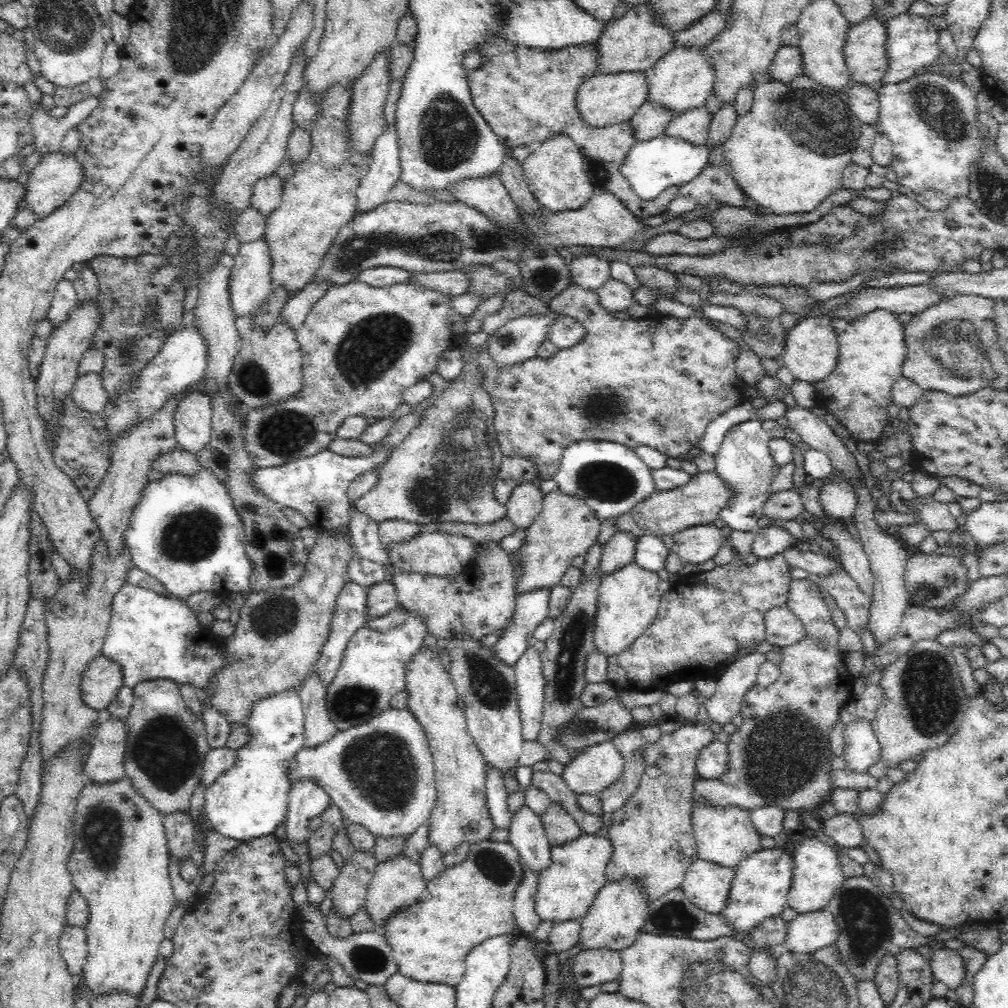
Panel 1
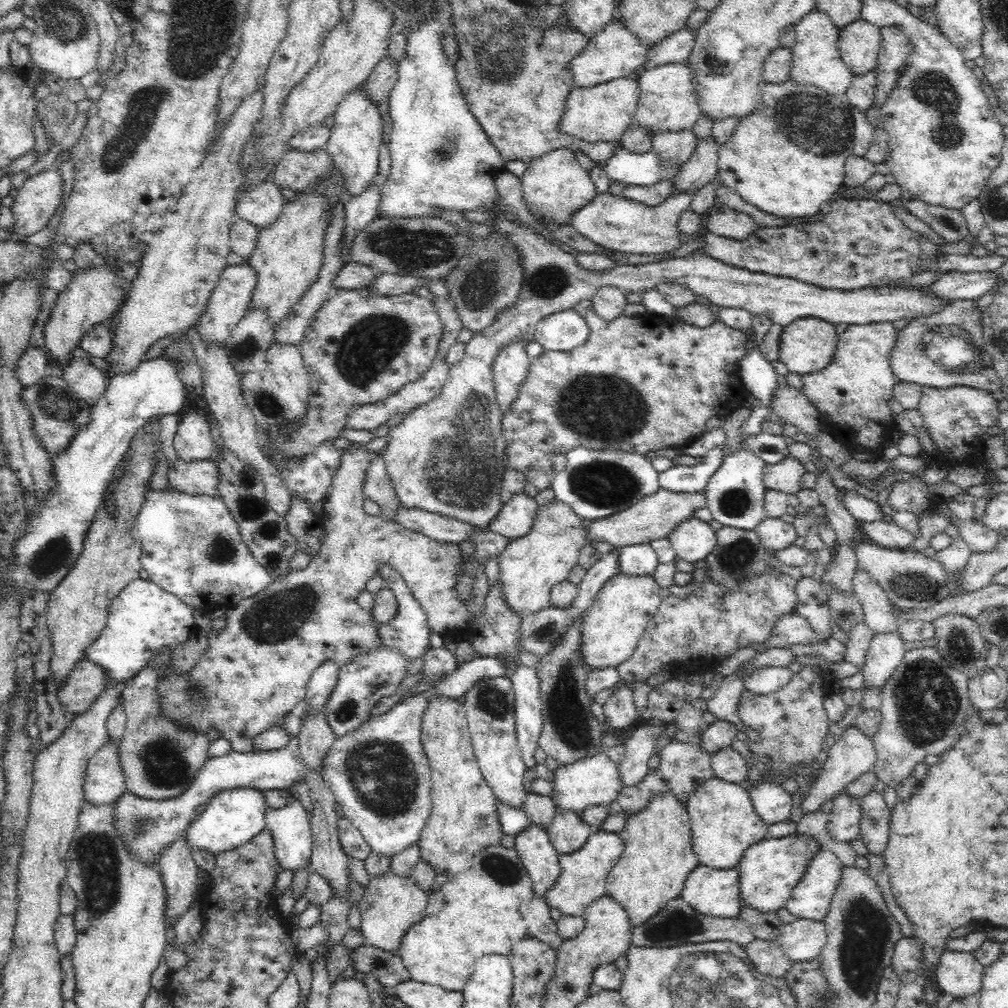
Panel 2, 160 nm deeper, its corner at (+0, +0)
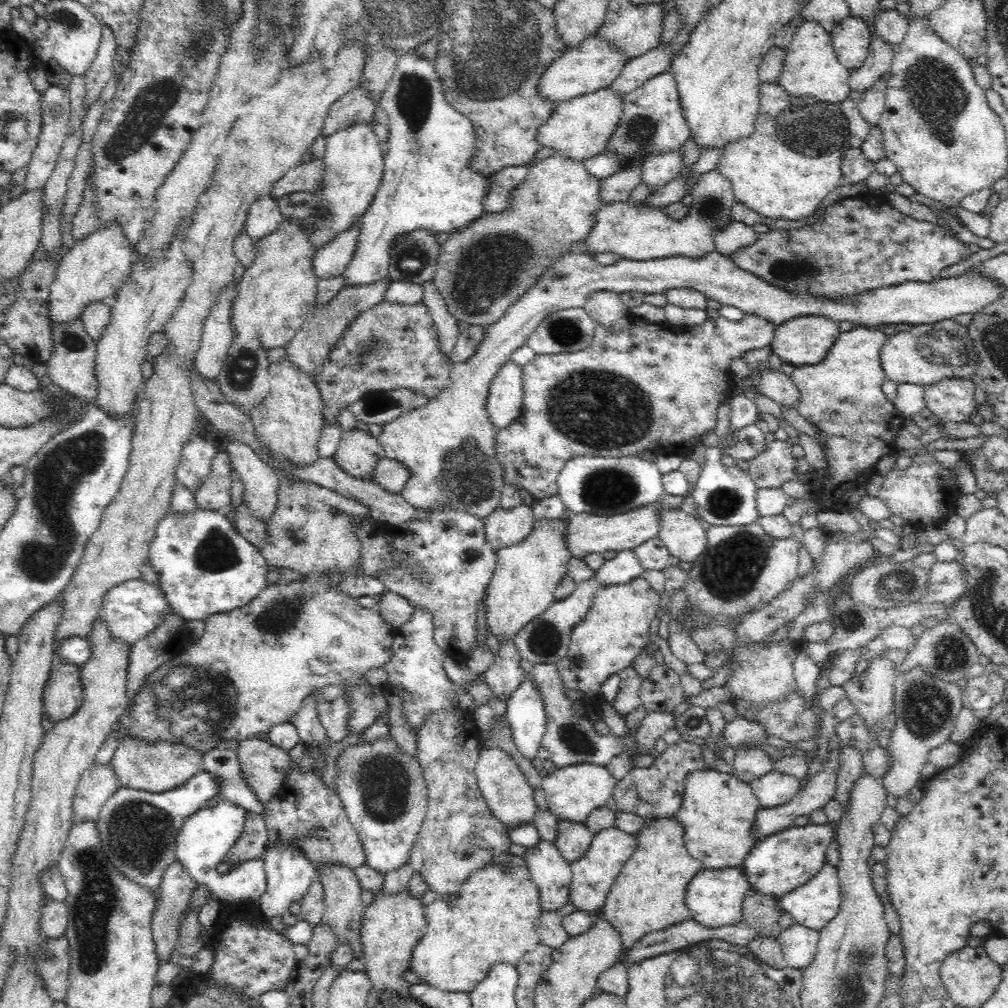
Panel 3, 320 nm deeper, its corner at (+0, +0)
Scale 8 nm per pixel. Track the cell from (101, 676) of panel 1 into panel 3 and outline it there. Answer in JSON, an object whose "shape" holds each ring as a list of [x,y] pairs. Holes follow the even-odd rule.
{"shape":[[[56,662],[43,694],[43,715],[54,724],[71,718],[83,702],[83,683],[79,667]]]}

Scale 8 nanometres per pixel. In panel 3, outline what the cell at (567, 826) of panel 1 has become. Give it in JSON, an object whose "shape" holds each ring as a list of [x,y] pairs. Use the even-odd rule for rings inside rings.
{"shape":[[[563,819],[558,823],[558,834],[555,845],[561,856],[570,864],[580,858],[584,858],[594,835],[585,823]]]}

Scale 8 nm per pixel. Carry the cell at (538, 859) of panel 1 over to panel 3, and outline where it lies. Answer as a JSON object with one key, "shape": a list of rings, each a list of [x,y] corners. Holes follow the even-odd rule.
{"shape":[[[540,841],[535,847],[526,850],[525,861],[527,862],[531,879],[539,890],[539,899],[543,912],[560,912],[569,901],[569,889],[573,874],[571,868],[557,846],[546,841]]]}

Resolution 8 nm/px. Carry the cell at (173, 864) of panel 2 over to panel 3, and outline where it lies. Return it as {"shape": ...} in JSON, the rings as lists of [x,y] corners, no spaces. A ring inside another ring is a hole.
{"shape":[[[176,860],[164,872],[158,890],[158,909],[153,912],[152,917],[153,941],[159,964],[166,964],[171,960],[178,940],[180,918],[196,884],[197,882]]]}

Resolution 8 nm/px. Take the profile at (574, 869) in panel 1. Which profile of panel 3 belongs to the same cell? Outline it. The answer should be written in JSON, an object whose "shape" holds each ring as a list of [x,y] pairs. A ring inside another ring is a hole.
{"shape":[[[608,827],[594,835],[588,852],[584,858],[570,863],[572,882],[569,889],[570,904],[574,904],[578,911],[593,914],[598,908],[602,909],[609,890],[613,886],[617,875],[620,874],[625,862],[630,859],[637,849],[637,838],[618,827]]]}

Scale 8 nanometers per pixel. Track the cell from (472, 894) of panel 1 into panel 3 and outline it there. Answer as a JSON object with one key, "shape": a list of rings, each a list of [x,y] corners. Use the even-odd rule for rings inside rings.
{"shape":[[[511,853],[494,858],[484,867],[473,871],[465,880],[464,892],[458,896],[437,896],[430,906],[424,907],[424,918],[428,922],[428,934],[414,947],[411,968],[422,982],[449,993],[468,993],[476,982],[484,980],[484,974],[496,962],[508,962],[516,966],[528,951],[540,943],[537,933],[541,909],[539,890],[531,879],[525,858]]]}

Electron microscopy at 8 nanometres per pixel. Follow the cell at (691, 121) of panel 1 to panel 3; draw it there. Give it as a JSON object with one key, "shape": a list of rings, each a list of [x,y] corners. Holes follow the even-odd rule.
{"shape":[[[679,150],[658,154],[658,156],[650,155],[641,166],[642,180],[640,182],[656,190],[674,180],[682,172],[684,167]]]}

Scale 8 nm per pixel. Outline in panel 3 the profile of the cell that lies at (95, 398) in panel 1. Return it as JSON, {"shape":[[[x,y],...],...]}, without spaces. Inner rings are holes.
{"shape":[[[81,318],[70,322],[56,322],[50,326],[52,337],[51,357],[44,363],[49,379],[62,390],[70,392],[84,401],[94,402],[98,392],[95,354],[97,341],[86,332]]]}

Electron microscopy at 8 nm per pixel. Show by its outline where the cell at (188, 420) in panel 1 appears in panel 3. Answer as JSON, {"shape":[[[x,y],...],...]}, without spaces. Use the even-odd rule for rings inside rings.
{"shape":[[[195,434],[184,443],[175,477],[180,485],[184,485],[190,495],[196,491],[207,479],[211,471],[212,459],[217,455],[216,448]]]}

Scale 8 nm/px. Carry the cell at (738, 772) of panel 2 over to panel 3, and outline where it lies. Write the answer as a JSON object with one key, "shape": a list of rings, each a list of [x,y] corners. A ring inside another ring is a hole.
{"shape":[[[754,744],[742,746],[738,749],[734,758],[735,776],[740,781],[751,783],[774,770],[775,758],[768,755],[763,749]]]}

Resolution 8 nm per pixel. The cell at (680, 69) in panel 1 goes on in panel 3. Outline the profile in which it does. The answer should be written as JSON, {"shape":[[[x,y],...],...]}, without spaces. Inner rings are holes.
{"shape":[[[668,70],[649,78],[643,86],[623,96],[623,114],[619,117],[619,124],[612,132],[605,151],[615,152],[628,166],[633,162],[641,162],[643,165],[650,155],[658,156],[680,150],[690,138],[691,131],[687,120],[683,118],[676,81]]]}

